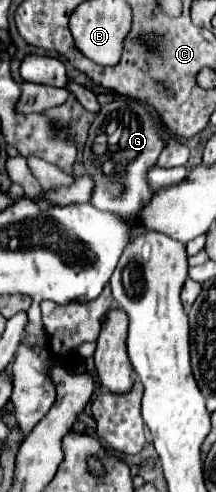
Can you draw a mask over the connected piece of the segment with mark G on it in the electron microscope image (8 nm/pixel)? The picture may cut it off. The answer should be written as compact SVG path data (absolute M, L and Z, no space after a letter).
M110 101L102 107L102 111L96 115L90 133L88 133L88 141L84 147L84 169L86 173L94 179L94 191L90 197L90 203L98 209L104 211L114 211L116 215L122 215L124 219L132 219L134 215L138 215L140 207L144 207L154 191L148 185L148 171L156 165L158 155L162 153L162 149L166 147L166 125L162 123L162 119L154 117L144 103L140 101Z

